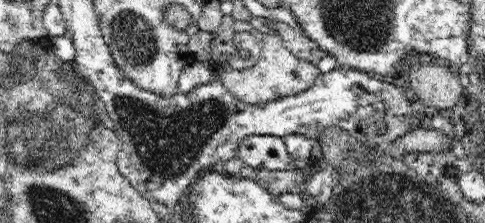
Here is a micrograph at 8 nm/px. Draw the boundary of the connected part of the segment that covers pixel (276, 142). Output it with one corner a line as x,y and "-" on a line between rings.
267,134
265,136
249,136
239,142
235,153
236,158
241,158
244,164
252,166
258,171
289,170
301,167
304,163
293,159
286,150
283,137

